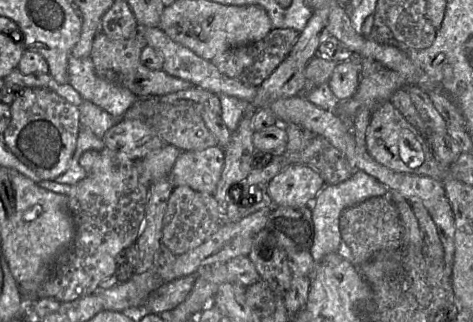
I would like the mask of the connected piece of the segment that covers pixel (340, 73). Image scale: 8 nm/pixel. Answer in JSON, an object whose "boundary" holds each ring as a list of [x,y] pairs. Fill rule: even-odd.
{"boundary":[[[359,61],[338,62],[328,84],[339,101],[352,98],[358,90],[361,78]]]}

